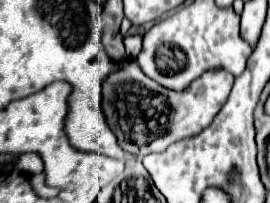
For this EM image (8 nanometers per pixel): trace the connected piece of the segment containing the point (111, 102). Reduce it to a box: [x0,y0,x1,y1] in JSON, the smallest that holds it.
[104,60,234,156]

